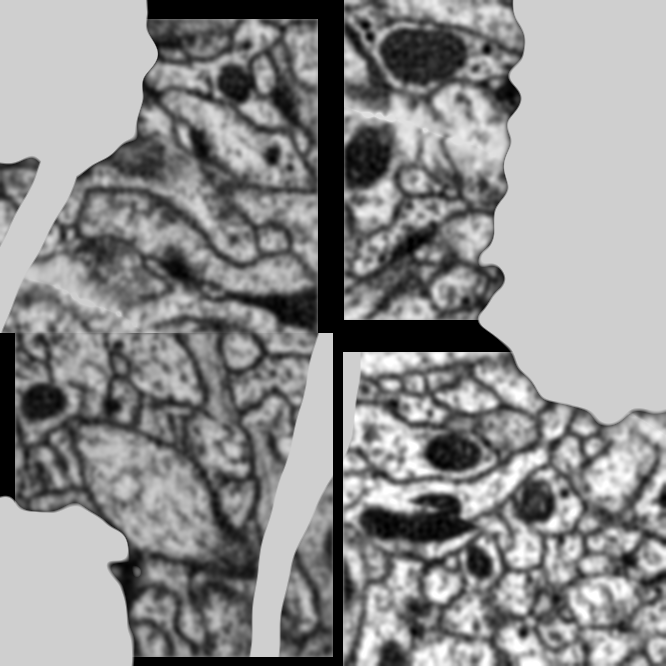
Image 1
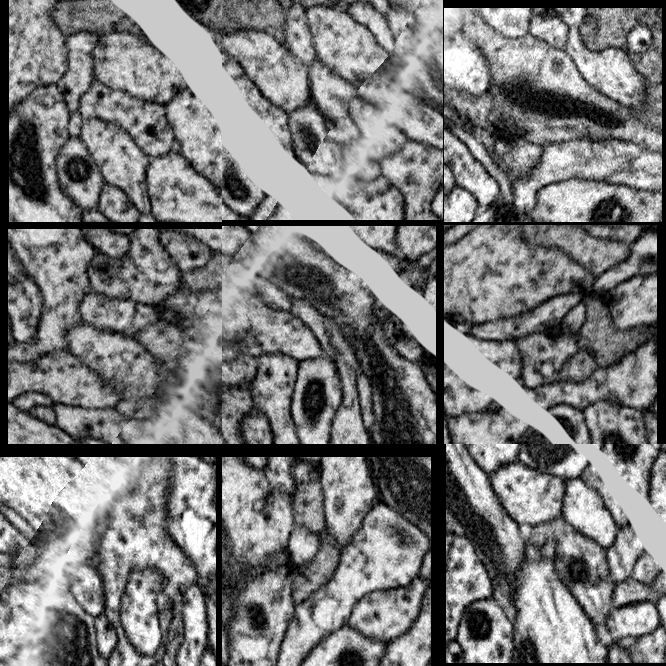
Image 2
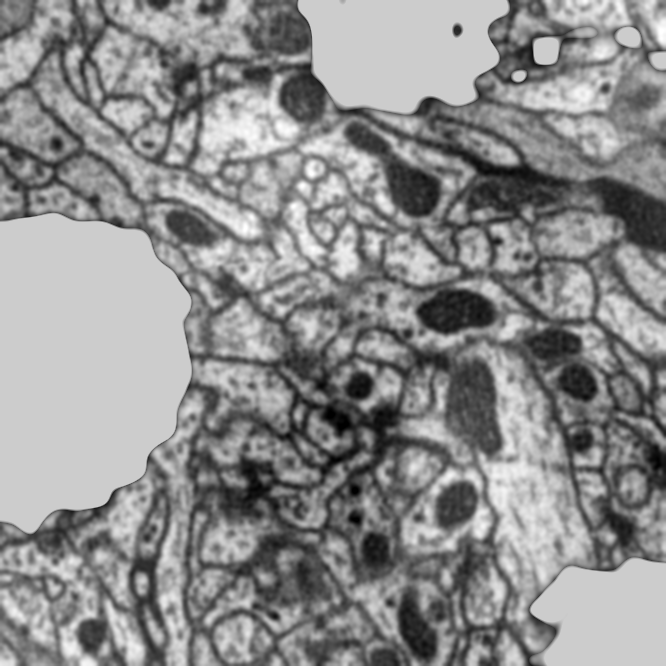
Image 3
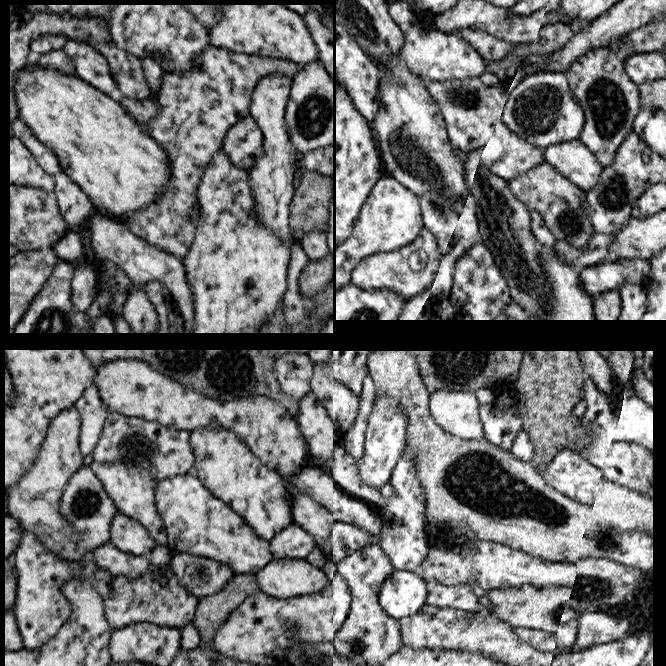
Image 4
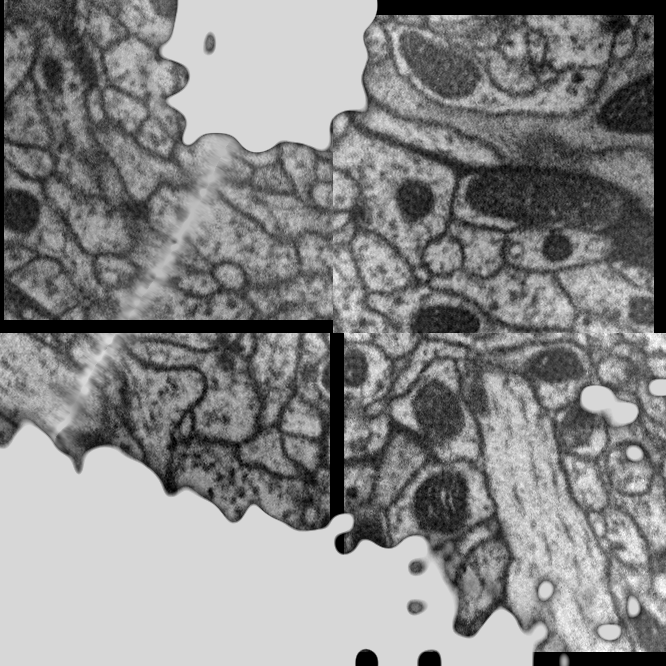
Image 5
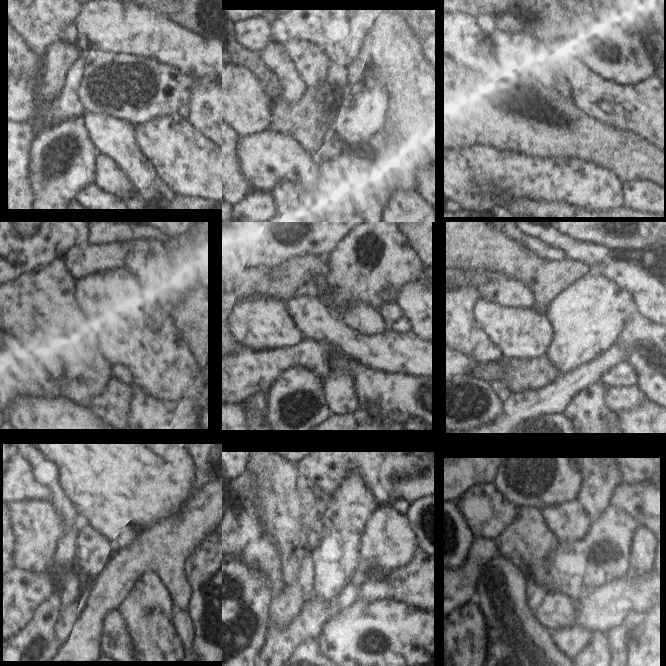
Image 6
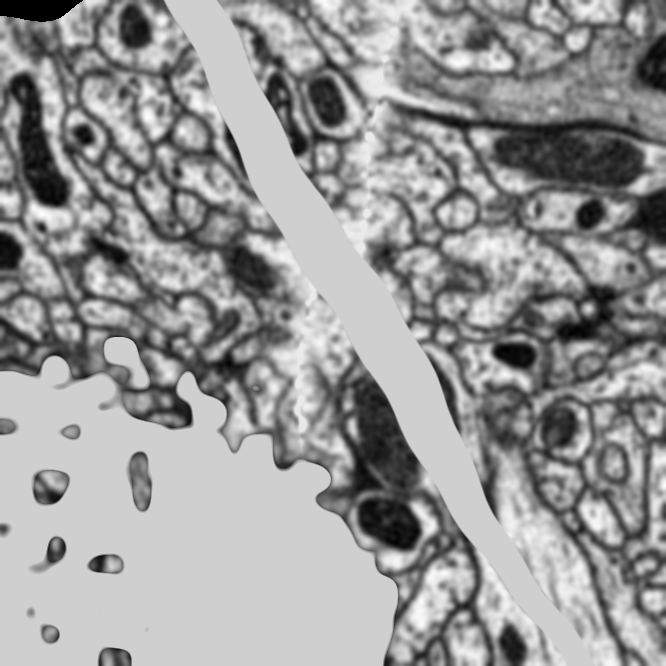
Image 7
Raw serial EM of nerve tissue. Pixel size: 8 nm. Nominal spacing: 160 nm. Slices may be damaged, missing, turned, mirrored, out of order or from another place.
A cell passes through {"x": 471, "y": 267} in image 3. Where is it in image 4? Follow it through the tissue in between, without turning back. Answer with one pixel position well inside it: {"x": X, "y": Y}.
{"x": 404, "y": 594}

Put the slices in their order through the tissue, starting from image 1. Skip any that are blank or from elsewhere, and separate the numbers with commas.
1, 6, 4, 2, 7, 5, 3

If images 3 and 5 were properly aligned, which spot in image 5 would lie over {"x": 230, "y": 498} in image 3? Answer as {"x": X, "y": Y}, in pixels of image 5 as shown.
{"x": 218, "y": 485}

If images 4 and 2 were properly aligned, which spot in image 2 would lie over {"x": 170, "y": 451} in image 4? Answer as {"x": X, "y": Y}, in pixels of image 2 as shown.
{"x": 147, "y": 125}

